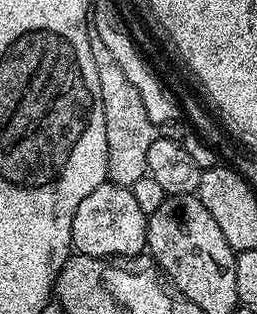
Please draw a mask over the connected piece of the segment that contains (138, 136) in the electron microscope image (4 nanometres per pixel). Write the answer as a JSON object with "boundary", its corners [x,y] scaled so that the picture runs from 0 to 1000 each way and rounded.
{"boundary":[[[377,108],[354,115],[362,194],[377,194],[377,258],[393,258],[393,334],[409,347],[409,411],[416,414],[416,567],[436,583],[475,596],[514,596],[553,557],[572,554],[572,503],[580,462],[611,439],[611,404],[580,385],[564,338],[549,328],[549,299],[518,277],[514,261],[486,245],[440,188],[416,146]]]}

